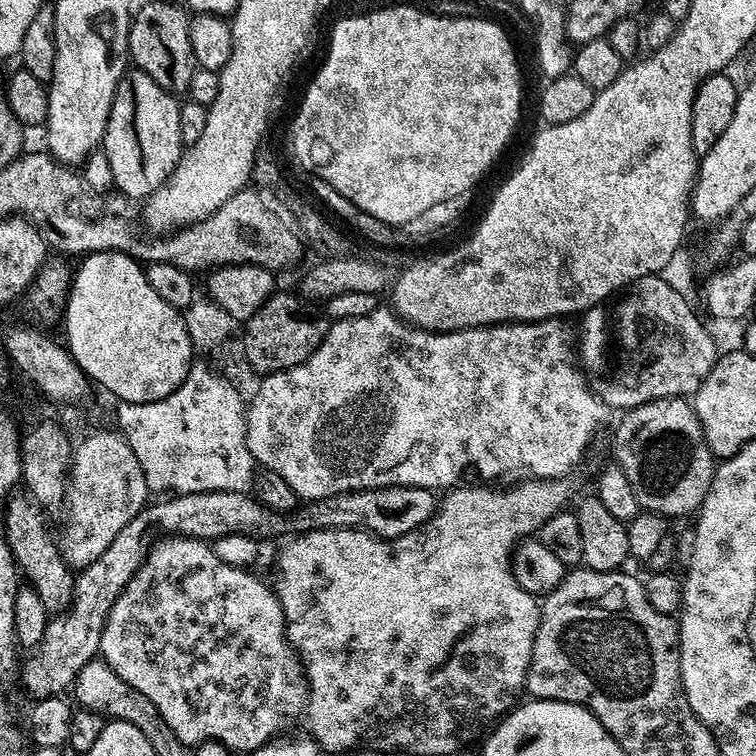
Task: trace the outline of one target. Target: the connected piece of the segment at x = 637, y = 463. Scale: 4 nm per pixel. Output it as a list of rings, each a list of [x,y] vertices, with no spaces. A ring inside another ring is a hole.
[[[684,398],[651,400],[637,408],[627,409],[621,416],[624,417],[612,436],[611,459],[622,466],[630,486],[634,486],[634,494],[638,494],[641,509],[656,512],[665,518],[691,517],[703,504],[714,475],[714,457],[704,441],[703,430],[693,405]]]

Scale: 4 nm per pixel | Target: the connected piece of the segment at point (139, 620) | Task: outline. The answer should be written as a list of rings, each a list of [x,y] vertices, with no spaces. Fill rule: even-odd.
[[[169,535],[167,538],[157,539],[149,548],[148,556],[114,602],[104,623],[99,655],[112,667],[114,674],[122,678],[122,682],[134,686],[138,694],[146,694],[146,698],[154,702],[158,714],[162,714],[162,722],[166,722],[166,726],[174,730],[176,737],[189,746],[201,744],[204,740],[217,740],[228,747],[229,753],[250,754],[256,748],[262,748],[269,743],[275,737],[272,735],[287,720],[294,719],[296,715],[297,719],[305,711],[308,702],[308,679],[304,677],[304,665],[300,663],[299,655],[288,642],[280,599],[269,585],[267,588],[258,577],[251,576],[252,574],[247,568],[226,566],[226,562],[221,562],[218,554],[214,554],[212,545],[207,540]]]

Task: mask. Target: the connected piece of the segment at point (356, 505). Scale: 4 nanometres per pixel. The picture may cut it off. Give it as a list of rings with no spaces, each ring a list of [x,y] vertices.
[[[386,486],[385,488],[363,488],[353,492],[343,492],[337,496],[327,496],[322,500],[305,503],[295,513],[297,529],[315,530],[317,528],[359,528],[371,532],[383,540],[393,540],[402,534],[410,534],[422,526],[434,513],[438,496],[433,489],[418,486]]]

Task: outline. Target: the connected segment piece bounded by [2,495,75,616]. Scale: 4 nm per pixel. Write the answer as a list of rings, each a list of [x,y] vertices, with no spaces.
[[[22,496],[11,497],[7,501],[9,504],[4,514],[2,530],[7,536],[7,544],[11,548],[17,567],[23,577],[25,574],[28,578],[27,583],[38,594],[43,608],[49,612],[49,615],[57,615],[72,605],[75,573],[62,558],[53,533],[52,536],[50,534],[44,510],[29,497]]]

